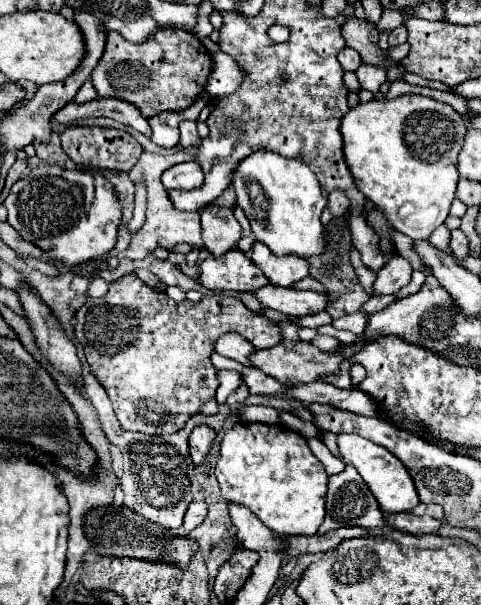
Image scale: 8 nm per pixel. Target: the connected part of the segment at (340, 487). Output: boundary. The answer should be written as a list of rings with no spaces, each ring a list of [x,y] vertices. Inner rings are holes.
[[[347,465],[343,473],[329,477],[327,515],[317,533],[323,535],[325,531],[331,531],[337,527],[365,527],[365,529],[381,529],[383,527],[383,513],[377,505],[377,499],[373,497],[373,493],[369,491],[369,487],[361,479],[361,475],[357,475],[357,471],[351,465]]]

